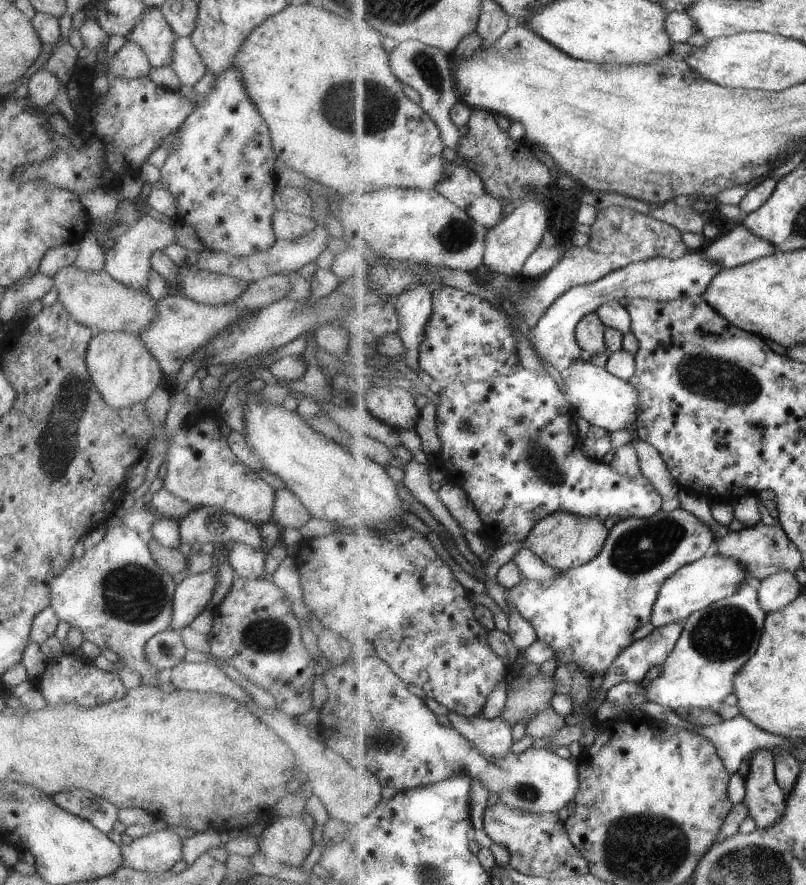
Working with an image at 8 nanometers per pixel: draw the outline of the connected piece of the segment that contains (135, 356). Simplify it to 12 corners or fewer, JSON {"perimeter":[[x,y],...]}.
{"perimeter":[[95,332],[85,358],[111,407],[144,403],[164,372],[136,333]]}

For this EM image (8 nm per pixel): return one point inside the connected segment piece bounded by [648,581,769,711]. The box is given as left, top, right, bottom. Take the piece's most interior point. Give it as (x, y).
(717, 642)

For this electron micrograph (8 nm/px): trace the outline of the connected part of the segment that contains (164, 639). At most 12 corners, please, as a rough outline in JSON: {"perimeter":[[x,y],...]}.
{"perimeter":[[181,632],[156,633],[145,646],[149,663],[161,670],[184,662]]}

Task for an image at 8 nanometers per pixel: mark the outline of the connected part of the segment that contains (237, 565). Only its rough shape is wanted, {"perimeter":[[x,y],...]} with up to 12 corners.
{"perimeter":[[235,543],[226,558],[236,576],[264,578],[263,548]]}

